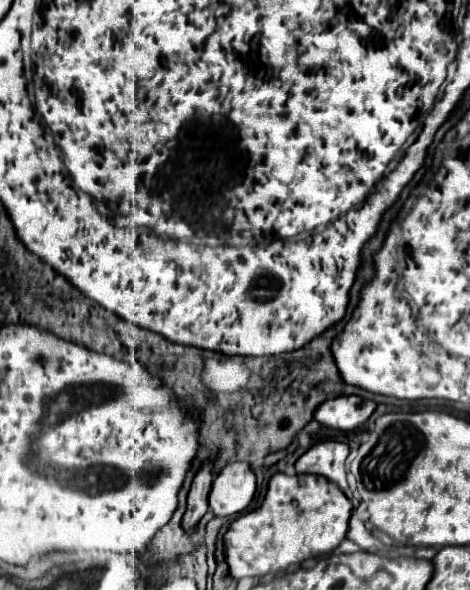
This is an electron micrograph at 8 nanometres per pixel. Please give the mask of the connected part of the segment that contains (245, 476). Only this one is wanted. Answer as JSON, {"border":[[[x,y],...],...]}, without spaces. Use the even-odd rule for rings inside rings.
{"border":[[[246,462],[226,466],[212,484],[208,502],[216,516],[234,516],[246,510],[256,492],[256,476]]]}

